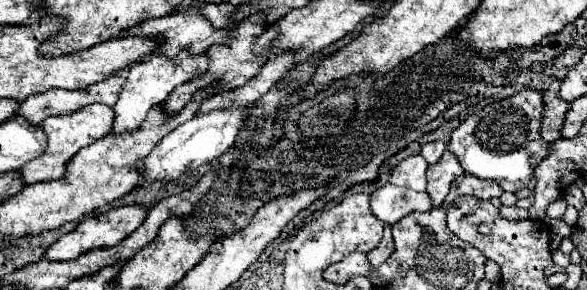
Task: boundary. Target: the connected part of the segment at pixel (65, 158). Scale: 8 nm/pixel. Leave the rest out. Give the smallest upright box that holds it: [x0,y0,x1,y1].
[21,105,115,185]

